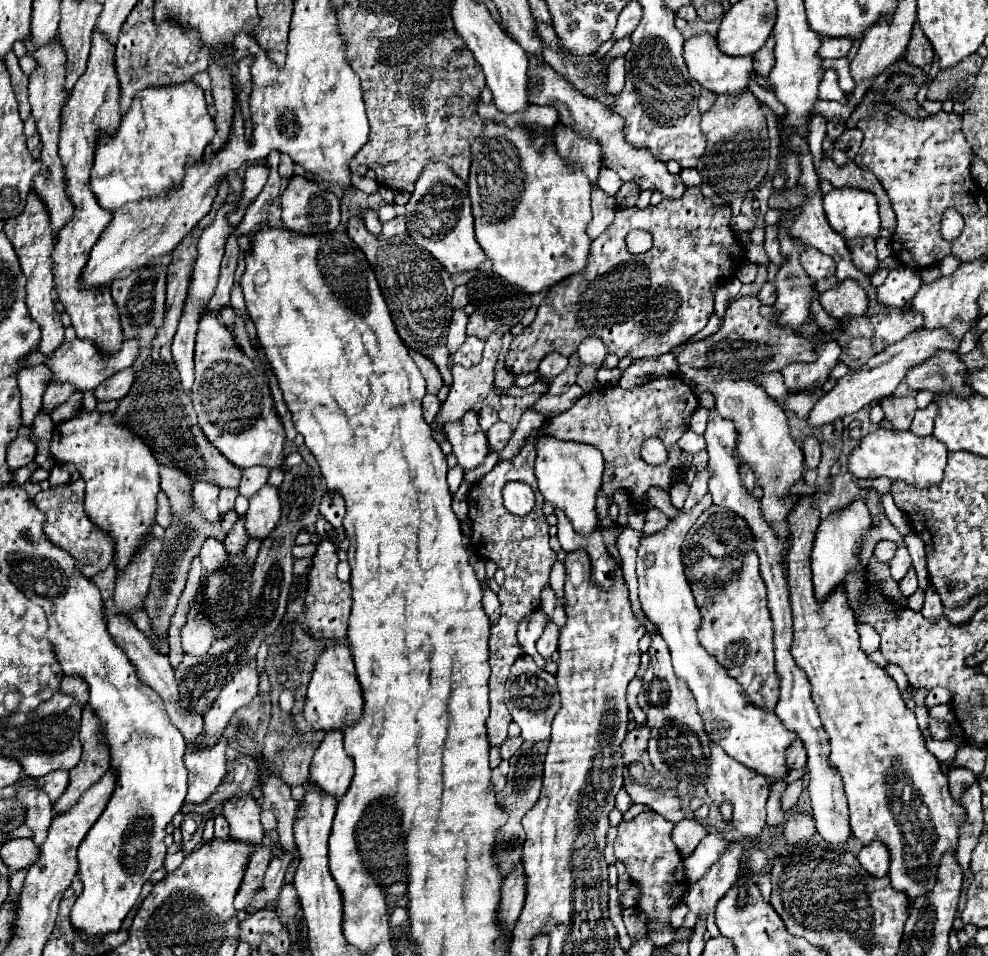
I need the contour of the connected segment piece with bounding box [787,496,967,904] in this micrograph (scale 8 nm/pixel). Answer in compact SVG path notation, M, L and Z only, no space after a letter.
M809 496L799 498L789 514L791 524L791 550L787 554L787 580L793 608L793 632L795 640L791 646L797 666L807 674L811 682L813 702L817 706L819 718L825 732L829 734L829 762L839 770L845 794L849 802L849 826L853 836L863 844L875 840L883 842L891 854L891 868L887 872L895 890L905 892L909 902L925 896L935 886L937 866L943 854L957 852L959 828L965 822L965 810L957 804L947 786L947 776L943 774L939 760L925 748L925 738L917 726L915 714L905 706L895 680L879 668L859 646L859 634L855 624L855 612L847 604L847 596L837 588L823 604L815 602L813 582L811 582L811 544L815 532L821 524L819 512L815 510Z

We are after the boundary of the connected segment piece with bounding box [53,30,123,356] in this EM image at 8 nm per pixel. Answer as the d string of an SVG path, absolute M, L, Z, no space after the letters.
M95 30L91 38L91 54L89 54L87 70L71 90L71 98L65 102L67 108L63 108L63 114L61 114L59 156L65 166L67 194L71 196L71 202L75 206L75 216L57 234L57 242L53 250L53 270L55 270L55 288L57 288L59 302L65 306L65 312L71 316L77 338L91 340L103 356L113 356L113 352L117 352L123 346L123 332L119 324L117 306L111 298L109 288L85 292L77 288L77 282L83 266L87 264L87 256L95 246L95 240L99 240L103 228L111 222L111 216L113 216L105 208L99 208L99 202L95 200L95 194L91 192L91 186L89 186L89 174L93 168L93 158L95 158L95 148L99 138L113 136L119 128L121 116L119 116L117 100L119 100L119 80L115 76L113 46L105 40L103 34Z

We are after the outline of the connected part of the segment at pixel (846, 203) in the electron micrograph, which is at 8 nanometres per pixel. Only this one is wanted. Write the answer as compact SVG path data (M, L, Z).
M835 188L823 196L829 226L845 240L873 236L879 238L877 200L871 192L857 188Z

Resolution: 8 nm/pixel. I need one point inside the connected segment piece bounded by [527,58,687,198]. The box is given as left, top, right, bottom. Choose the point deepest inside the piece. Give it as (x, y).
(589, 117)

